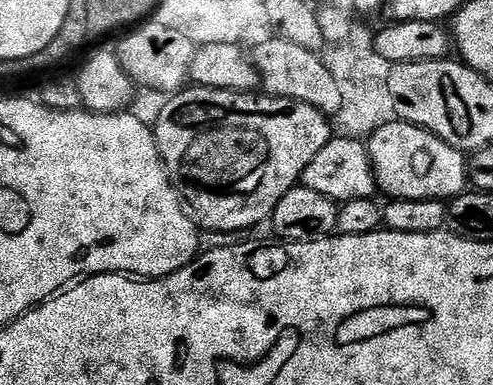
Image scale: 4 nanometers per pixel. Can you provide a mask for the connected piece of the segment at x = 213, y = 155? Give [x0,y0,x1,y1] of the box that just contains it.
[153,85,333,232]

